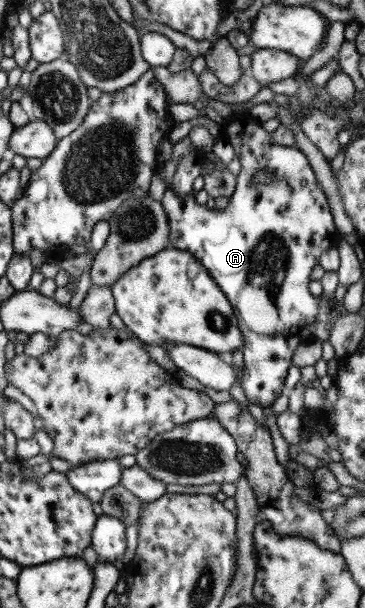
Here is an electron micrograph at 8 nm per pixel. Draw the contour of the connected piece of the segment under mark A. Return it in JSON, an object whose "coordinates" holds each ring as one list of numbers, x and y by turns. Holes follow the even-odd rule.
{"coordinates":[[234,116,225,123,224,140,230,143,235,157,238,157,240,170,235,176,233,194,223,209,201,205,192,197,177,197,177,191,172,188,167,189,161,202,171,225,171,247,185,250,201,262,240,319,240,386,247,401,261,408,271,407,280,395,294,349,301,343,327,341,330,311,345,312,343,304,334,297,313,296,307,289,309,272,318,264,319,255,331,248,338,237,327,198,317,185,304,153,294,146,270,144,269,137,271,133,263,131,257,122,239,124],[253,172,265,172,270,177,269,184,252,181]]}

